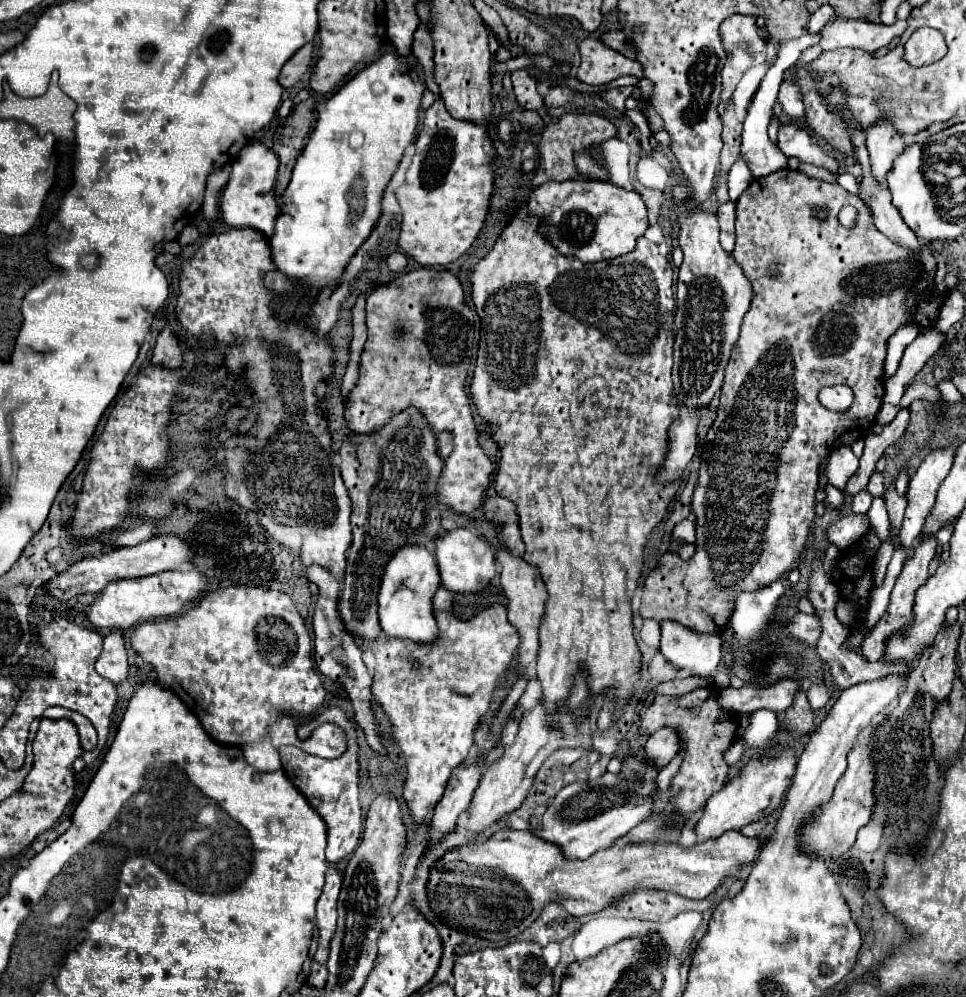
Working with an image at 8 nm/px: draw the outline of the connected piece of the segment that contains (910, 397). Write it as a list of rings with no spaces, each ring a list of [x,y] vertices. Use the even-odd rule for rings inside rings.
[[[915,381],[915,383],[911,383],[907,389],[905,389],[905,395],[903,395],[903,407],[909,407],[913,401],[917,401],[917,399],[921,399],[921,401],[928,401],[929,403],[937,403],[937,401],[941,401],[941,395],[939,395],[939,391],[937,391],[937,387],[929,387],[927,383],[923,383],[923,381]]]

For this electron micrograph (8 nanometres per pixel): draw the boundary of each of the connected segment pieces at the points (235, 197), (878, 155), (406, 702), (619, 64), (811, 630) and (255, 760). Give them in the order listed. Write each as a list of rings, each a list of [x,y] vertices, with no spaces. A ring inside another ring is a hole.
[[[251,141],[241,149],[239,157],[233,163],[229,183],[225,185],[221,197],[221,215],[225,223],[229,223],[231,227],[253,227],[263,231],[267,237],[271,237],[279,213],[273,211],[275,199],[271,193],[277,183],[277,169],[279,169],[279,157],[261,141]]]
[[[877,123],[867,133],[867,151],[871,157],[871,171],[877,183],[887,181],[887,173],[893,167],[893,159],[905,149],[901,135],[887,123]]]
[[[489,605],[471,619],[459,619],[455,617],[455,613],[441,611],[435,611],[435,617],[439,625],[439,639],[433,645],[417,645],[403,639],[389,639],[387,643],[357,639],[359,647],[371,649],[377,657],[371,689],[377,701],[383,705],[385,713],[389,715],[393,723],[393,737],[407,759],[403,797],[411,807],[411,817],[415,823],[421,823],[429,815],[429,807],[439,803],[451,777],[451,771],[461,761],[465,761],[473,745],[475,729],[481,717],[489,711],[497,681],[509,669],[519,649],[519,633],[509,623],[505,605]],[[413,661],[417,661],[421,667],[411,667]]]
[[[589,39],[579,45],[581,65],[577,71],[577,79],[589,87],[601,87],[615,81],[621,75],[643,77],[643,69],[639,61],[627,59],[619,51],[607,47],[599,39]]]
[[[797,613],[791,623],[787,625],[787,631],[791,631],[795,639],[802,640],[813,647],[817,647],[817,641],[821,637],[821,619],[819,615],[805,615]]]
[[[261,741],[261,743],[249,743],[249,745],[241,745],[241,751],[247,759],[249,765],[253,765],[259,771],[275,771],[281,769],[281,761],[279,761],[279,753],[277,749],[269,743],[269,741]]]

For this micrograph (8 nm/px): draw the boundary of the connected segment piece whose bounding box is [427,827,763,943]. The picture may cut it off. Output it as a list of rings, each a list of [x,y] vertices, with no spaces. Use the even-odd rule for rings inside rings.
[[[499,829],[483,843],[467,843],[449,849],[437,863],[429,869],[427,881],[427,899],[433,913],[451,929],[465,931],[467,935],[475,935],[489,941],[507,941],[517,937],[523,929],[527,929],[541,911],[557,903],[569,915],[589,915],[607,907],[613,899],[635,887],[647,889],[663,889],[669,893],[679,893],[689,899],[705,899],[717,891],[717,887],[741,867],[749,867],[759,859],[763,841],[759,837],[749,839],[739,831],[729,831],[721,835],[721,839],[693,845],[681,849],[677,843],[615,843],[613,847],[601,849],[583,861],[563,859],[559,847],[531,835],[531,831],[519,829]]]

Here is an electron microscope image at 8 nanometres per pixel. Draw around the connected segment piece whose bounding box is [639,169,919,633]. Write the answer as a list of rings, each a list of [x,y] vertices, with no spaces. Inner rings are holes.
[[[781,169],[781,171],[775,171],[767,177],[755,179],[747,187],[747,191],[743,191],[743,195],[737,199],[735,225],[737,225],[737,245],[733,251],[733,259],[743,269],[743,275],[749,279],[749,283],[753,287],[753,301],[751,301],[751,307],[743,319],[741,335],[739,335],[737,343],[733,345],[731,359],[725,369],[725,381],[721,387],[717,417],[705,437],[705,443],[703,443],[703,461],[705,463],[699,469],[699,481],[697,481],[697,487],[693,491],[693,501],[691,501],[691,513],[695,517],[695,531],[697,531],[697,551],[689,561],[679,561],[679,555],[675,555],[671,551],[659,555],[659,565],[643,581],[643,599],[641,599],[641,607],[639,607],[641,617],[655,619],[659,623],[667,621],[667,619],[679,621],[681,625],[685,625],[693,631],[701,631],[701,633],[715,633],[715,627],[725,629],[729,625],[729,615],[733,613],[733,599],[741,591],[757,591],[761,587],[767,587],[769,583],[773,583],[773,581],[781,579],[785,573],[789,573],[793,569],[793,565],[797,563],[797,559],[809,539],[811,523],[815,519],[813,503],[815,503],[815,491],[819,487],[817,483],[819,483],[821,463],[829,457],[829,453],[833,449],[843,447],[843,445],[853,445],[859,439],[859,435],[855,435],[855,433],[865,435],[867,429],[875,423],[875,417],[883,405],[883,391],[885,391],[883,363],[885,363],[885,355],[887,355],[887,341],[907,321],[903,303],[909,293],[909,287],[915,283],[915,279],[919,275],[919,253],[915,255],[915,253],[907,251],[905,247],[897,247],[883,233],[879,233],[873,227],[869,209],[865,207],[865,203],[861,201],[859,195],[845,191],[839,183],[811,179],[801,171]],[[845,205],[853,205],[857,209],[857,223],[853,229],[847,229],[839,223],[837,215],[839,215],[841,207],[845,207]],[[815,207],[825,209],[825,219],[819,219],[813,215]],[[769,265],[777,265],[779,273],[771,275]],[[837,383],[849,385],[855,393],[853,405],[843,415],[825,409],[817,399],[817,393],[825,385],[837,385]]]

